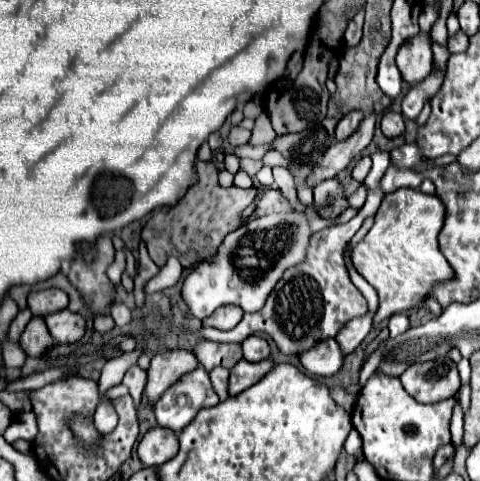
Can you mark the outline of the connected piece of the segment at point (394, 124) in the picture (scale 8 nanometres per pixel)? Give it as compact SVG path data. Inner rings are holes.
M385 112L381 118L381 130L387 138L397 138L405 132L405 124L403 124L403 116L397 112Z

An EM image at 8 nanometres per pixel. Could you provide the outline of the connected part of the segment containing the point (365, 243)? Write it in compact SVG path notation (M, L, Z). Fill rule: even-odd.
M399 188L397 192L383 198L373 228L353 248L351 254L357 272L379 294L379 310L374 315L373 325L397 312L415 308L427 298L435 282L453 278L453 268L445 260L437 244L437 236L443 228L443 218L445 206L441 204L441 200L415 188Z

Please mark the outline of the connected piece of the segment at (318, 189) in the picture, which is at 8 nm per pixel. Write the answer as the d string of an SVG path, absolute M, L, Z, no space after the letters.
M325 180L313 188L315 204L319 206L317 214L327 220L337 220L337 216L349 208L345 186L339 180Z

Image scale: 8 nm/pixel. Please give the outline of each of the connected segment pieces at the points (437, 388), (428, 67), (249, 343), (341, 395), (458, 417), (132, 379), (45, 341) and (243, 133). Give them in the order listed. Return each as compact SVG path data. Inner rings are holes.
M449 356L423 364L413 364L399 378L403 382L403 388L417 402L423 404L433 404L451 398L461 386L457 366Z
M421 32L419 36L407 40L395 60L401 78L407 84L417 84L421 80L425 80L431 70L433 70L433 54L431 54L431 46L429 40L425 38L425 34Z
M249 336L243 340L243 356L247 362L261 362L269 358L269 342L261 336Z
M335 388L334 390L331 390L331 396L335 402L338 405L344 407L348 413L352 412L356 404L357 394L348 394L342 388Z
M459 392L455 394L455 408L453 408L453 418L451 418L451 436L453 436L453 446L461 444L461 436L463 436L463 410L459 404Z
M131 366L127 370L125 378L123 378L123 384L129 388L129 394L133 398L135 408L139 408L139 404L141 404L141 394L143 394L143 388L145 388L145 380L147 380L147 374L139 366Z
M31 318L25 332L21 334L21 348L29 356L43 356L55 346L53 336L49 336L47 324L43 318Z
M233 126L231 132L229 132L229 142L231 146L241 146L241 144L247 144L251 138L251 132L241 128L241 126Z

